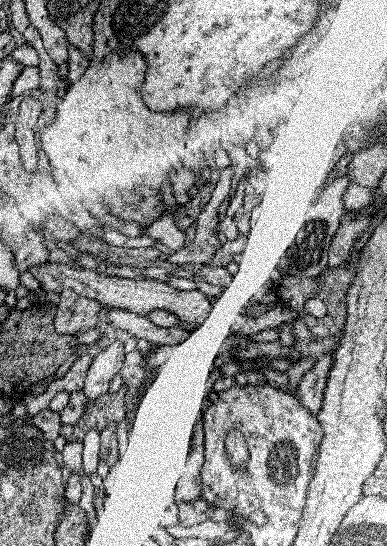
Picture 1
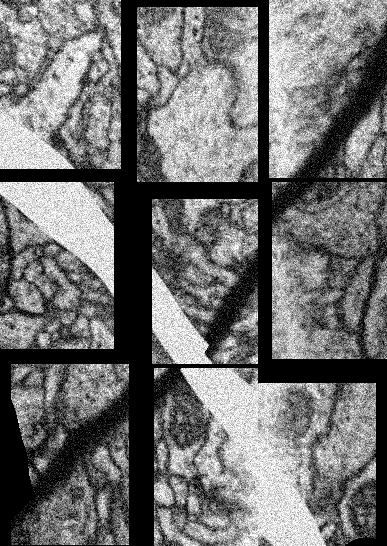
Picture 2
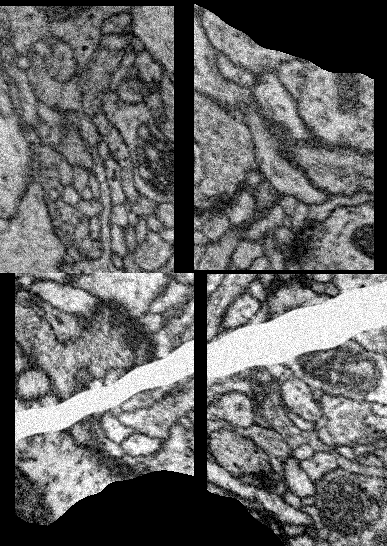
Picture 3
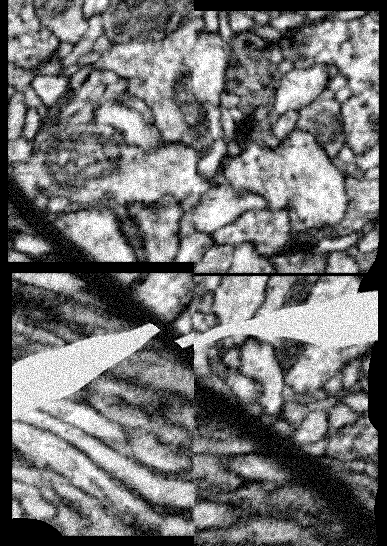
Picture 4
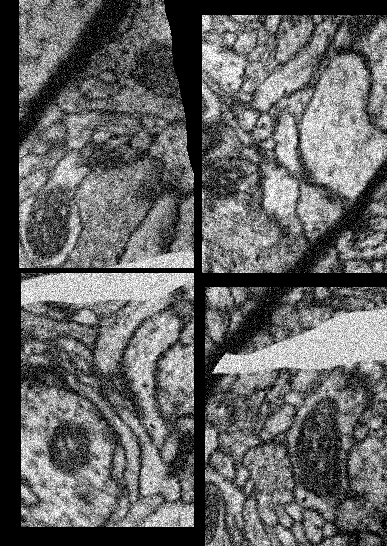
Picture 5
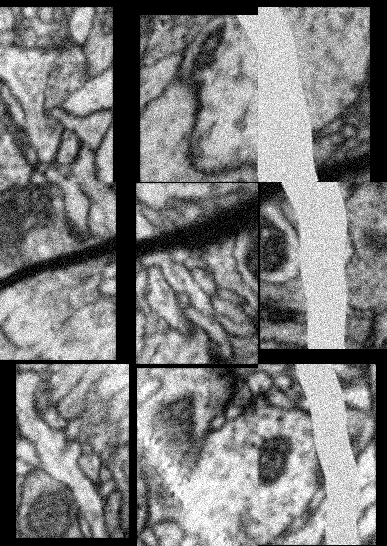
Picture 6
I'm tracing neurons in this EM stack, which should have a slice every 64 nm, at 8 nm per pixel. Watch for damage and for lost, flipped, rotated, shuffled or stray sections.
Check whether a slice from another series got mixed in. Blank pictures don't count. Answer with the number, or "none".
4

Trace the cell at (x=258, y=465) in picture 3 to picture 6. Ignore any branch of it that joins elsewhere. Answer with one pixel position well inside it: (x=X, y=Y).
(x=64, y=380)

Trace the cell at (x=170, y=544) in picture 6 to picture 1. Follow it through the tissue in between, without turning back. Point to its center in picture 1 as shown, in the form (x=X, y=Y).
(x=188, y=517)

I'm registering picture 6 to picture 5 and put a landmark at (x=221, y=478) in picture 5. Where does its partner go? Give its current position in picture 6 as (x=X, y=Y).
(x=80, y=482)

